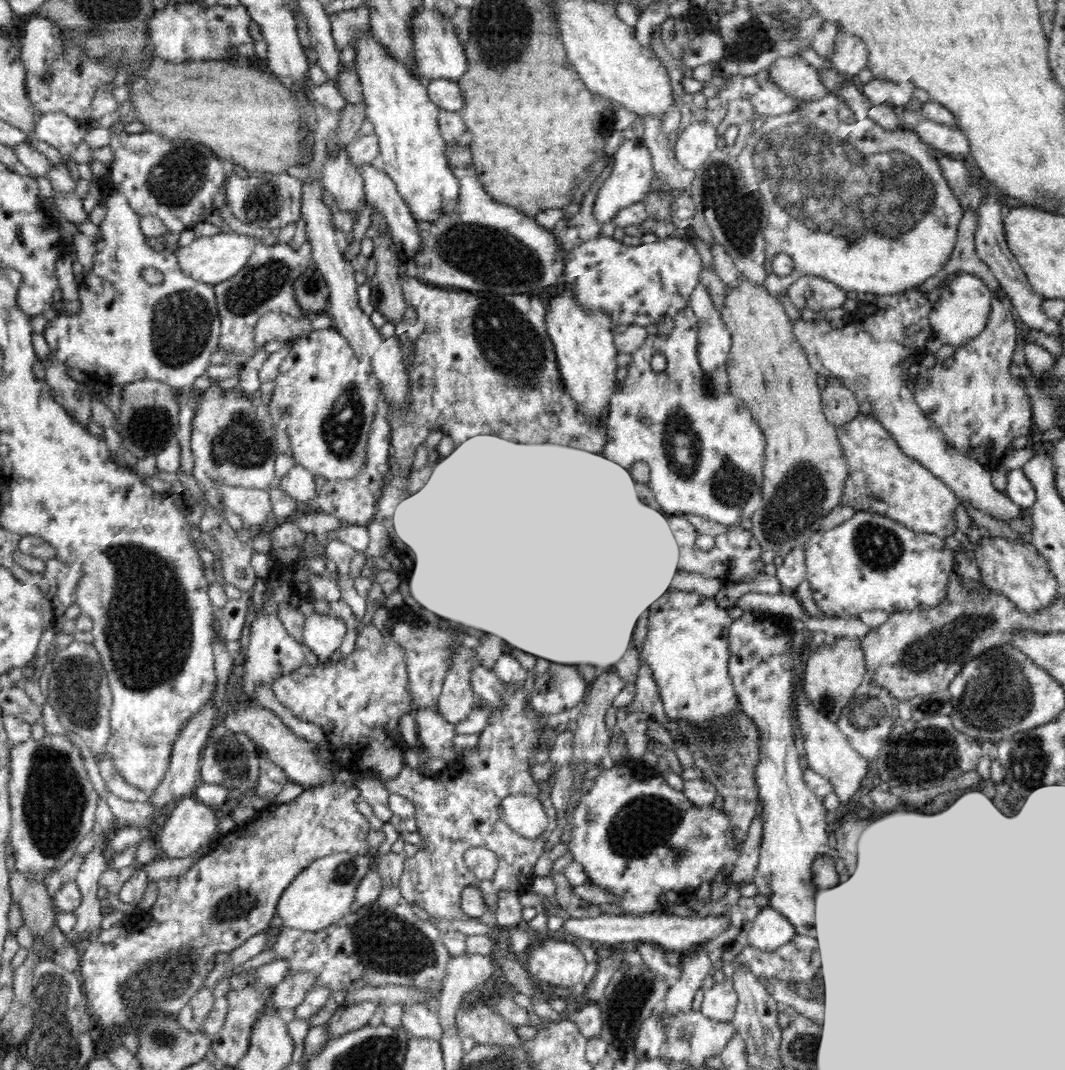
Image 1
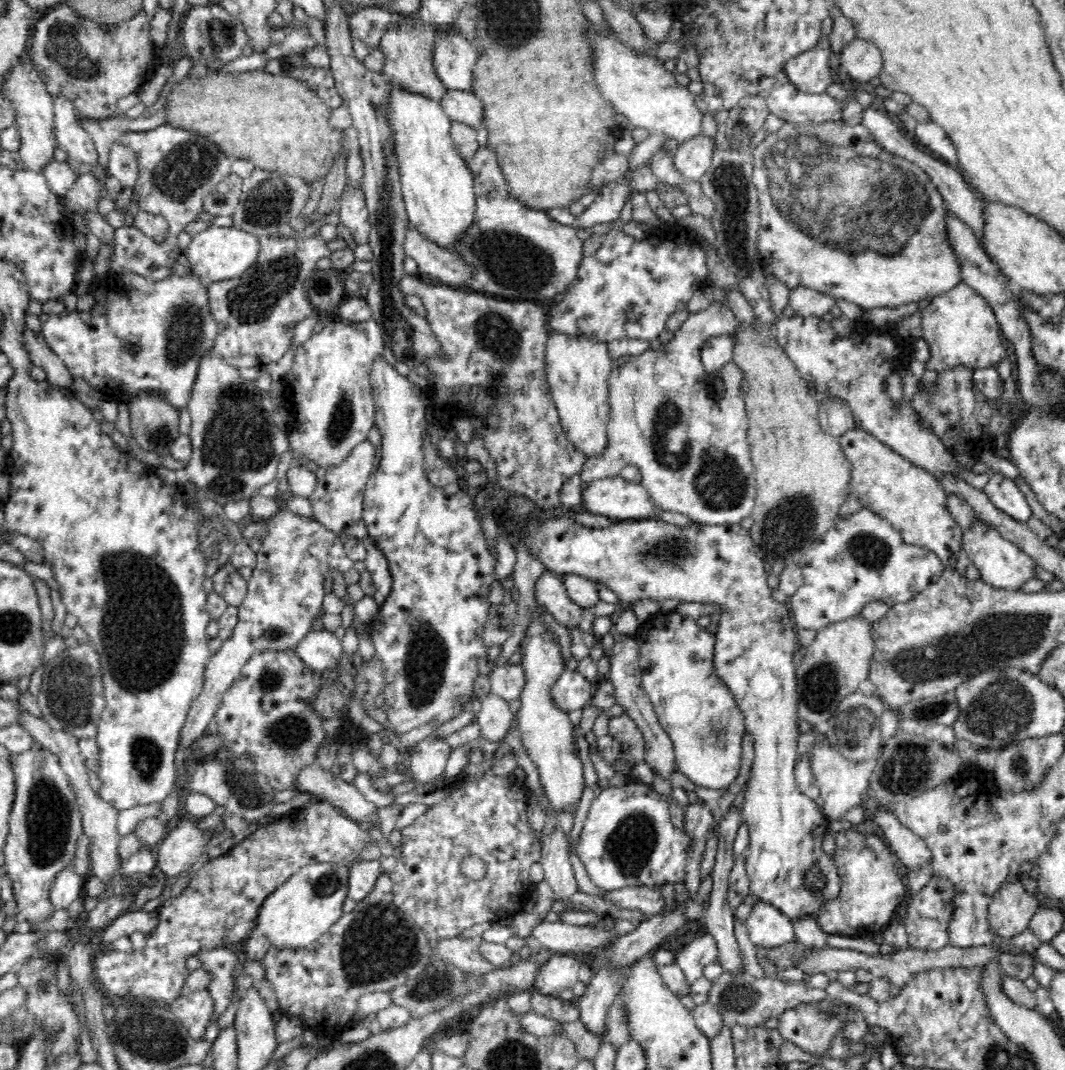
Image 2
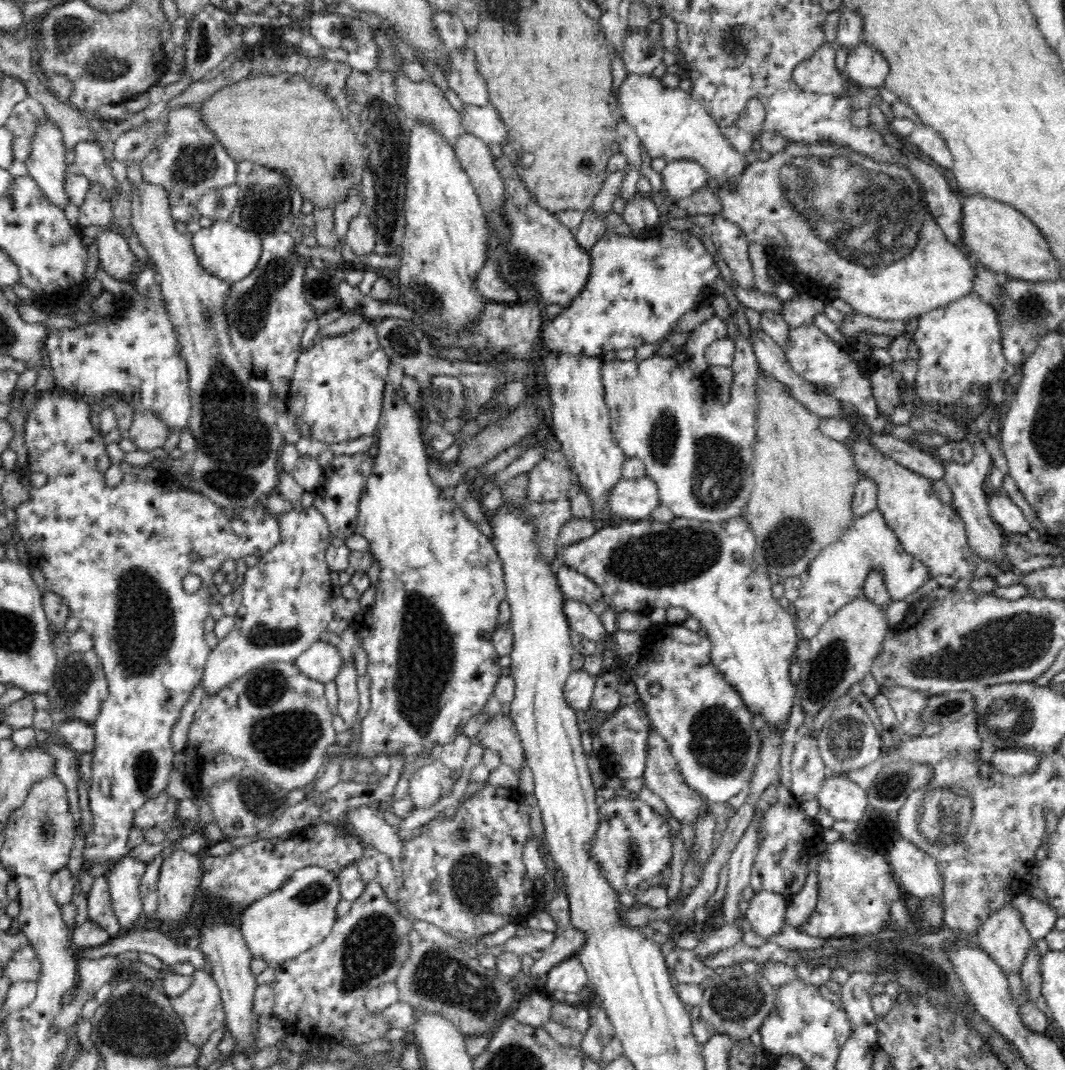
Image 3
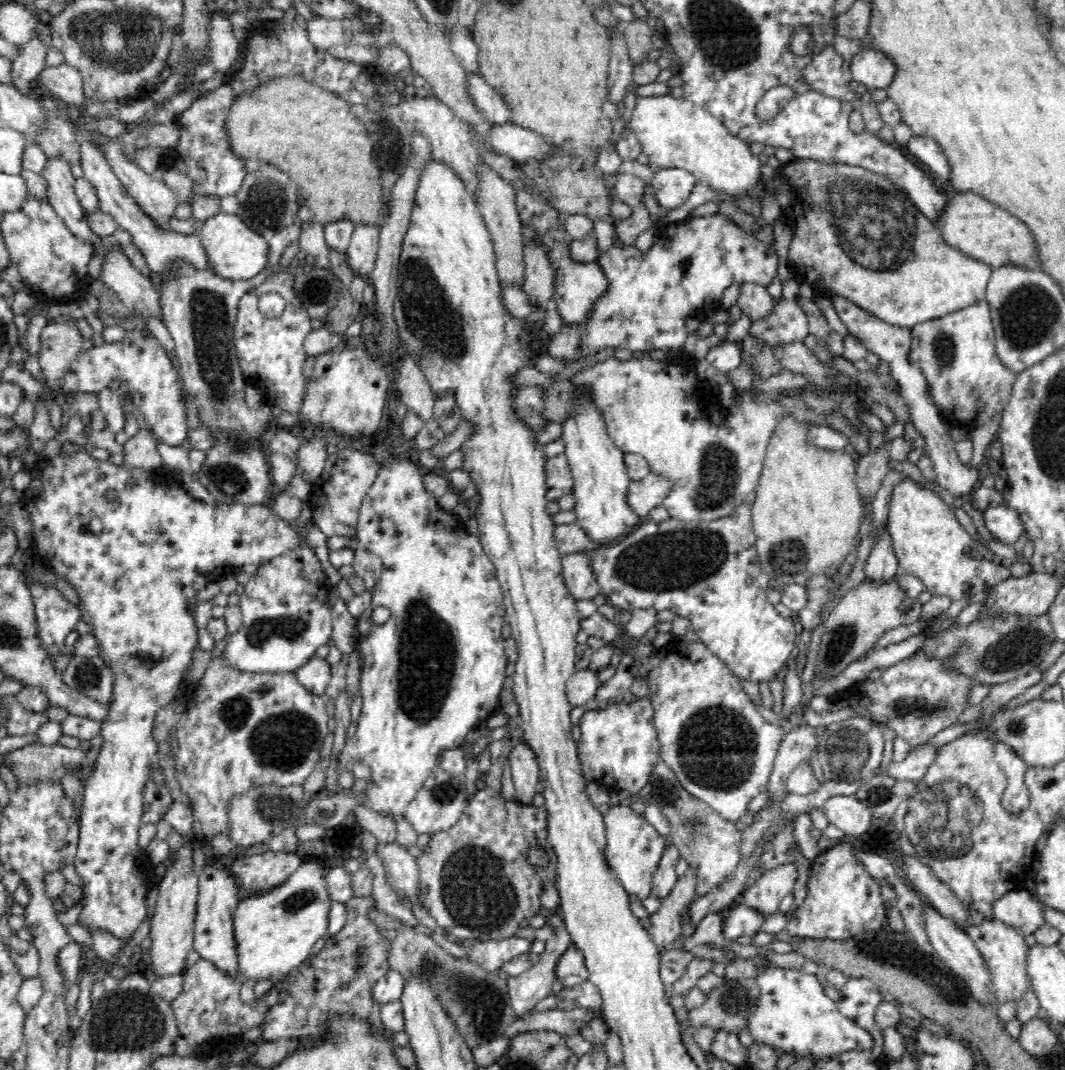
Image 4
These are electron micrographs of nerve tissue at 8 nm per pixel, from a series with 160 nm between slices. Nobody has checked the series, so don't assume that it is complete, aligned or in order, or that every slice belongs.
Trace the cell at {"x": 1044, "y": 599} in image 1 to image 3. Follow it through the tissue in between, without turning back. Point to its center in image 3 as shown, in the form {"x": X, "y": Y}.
{"x": 966, "y": 481}

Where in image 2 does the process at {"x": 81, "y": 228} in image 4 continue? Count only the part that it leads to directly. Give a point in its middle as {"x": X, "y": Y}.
{"x": 34, "y": 108}

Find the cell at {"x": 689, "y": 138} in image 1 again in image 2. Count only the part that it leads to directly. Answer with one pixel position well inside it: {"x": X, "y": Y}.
{"x": 693, "y": 159}

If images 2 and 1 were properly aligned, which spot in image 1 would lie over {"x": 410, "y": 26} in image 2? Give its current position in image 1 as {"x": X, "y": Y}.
{"x": 405, "y": 29}

